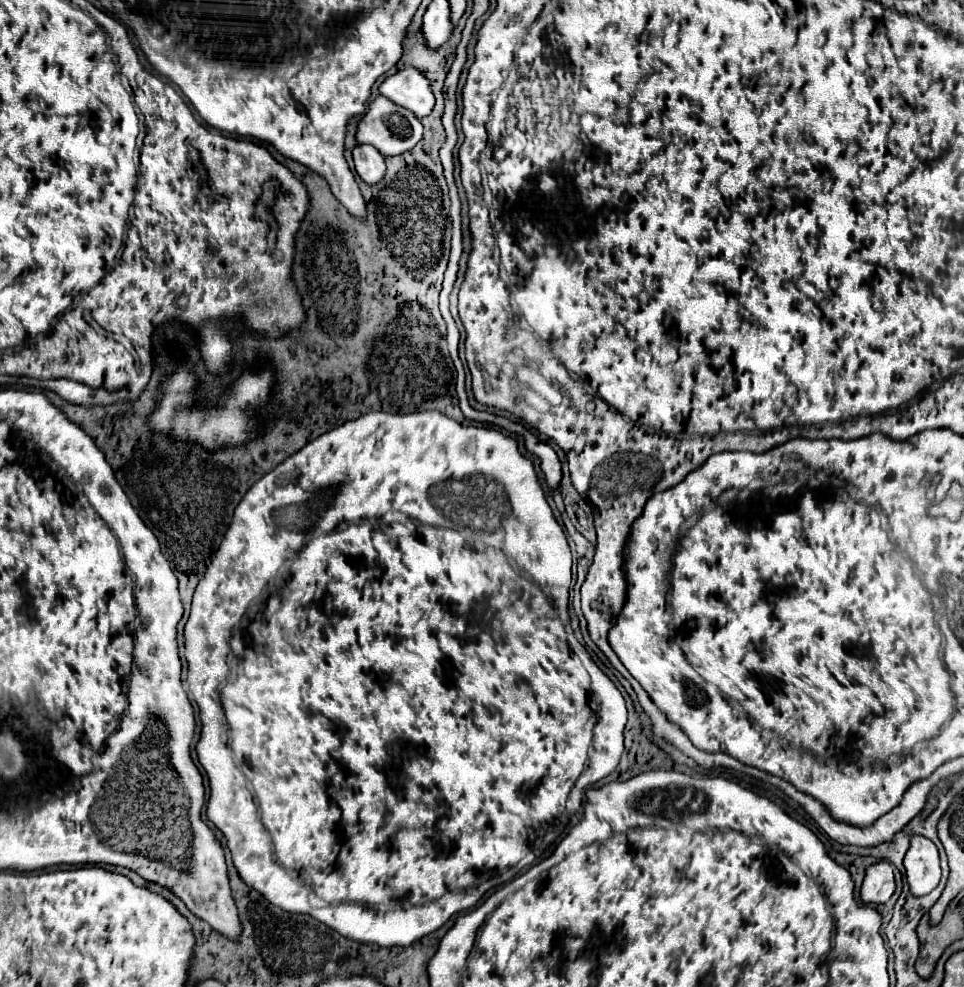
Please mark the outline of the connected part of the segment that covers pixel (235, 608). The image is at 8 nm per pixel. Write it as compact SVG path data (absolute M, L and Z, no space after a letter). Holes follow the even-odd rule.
M426 410L426 412L412 412L412 414L386 414L386 412L370 412L370 414L366 414L366 416L360 416L360 418L358 418L358 420L350 420L350 422L346 422L346 424L342 424L342 426L338 426L338 428L334 428L334 430L330 430L330 432L326 432L326 434L322 434L322 436L318 436L318 440L312 440L312 442L310 442L310 444L306 444L306 446L304 446L304 448L302 448L302 450L298 450L298 452L296 452L296 454L294 454L294 456L290 456L290 458L286 458L286 460L284 460L284 462L282 462L282 464L280 464L280 466L278 466L278 468L274 468L274 470L272 470L272 472L268 472L268 474L266 474L266 476L264 476L264 478L262 478L262 480L258 480L258 482L256 482L256 484L254 484L254 488L250 488L250 492L246 492L246 496L244 496L244 498L242 498L242 500L240 500L240 504L238 504L238 508L236 508L236 512L234 512L234 518L232 518L232 524L230 524L230 528L228 528L228 530L226 530L226 536L224 536L224 540L222 540L222 544L220 544L220 548L218 548L218 552L216 552L216 556L214 556L214 558L212 558L212 562L210 562L210 566L208 566L208 570L206 570L206 574L204 574L204 576L202 576L202 580L200 580L200 582L198 582L198 588L196 588L196 592L194 592L194 600L192 600L192 612L190 612L190 618L188 618L188 622L186 622L186 626L184 626L184 638L186 638L186 662L188 662L188 674L186 674L186 684L188 684L188 692L192 692L192 698L194 698L194 702L196 702L196 704L198 704L198 710L200 710L200 722L202 722L202 732L200 732L200 740L198 740L198 744L196 744L196 754L198 754L198 760L200 760L200 764L202 764L202 768L204 768L204 770L206 770L206 774L208 774L208 780L210 780L210 800L208 800L208 810L206 810L206 816L208 816L208 820L210 820L210 822L214 822L214 824L216 824L216 826L218 826L218 828L220 828L220 830L222 830L222 834L224 834L224 836L226 836L226 842L228 842L228 848L230 848L230 852L232 852L232 862L234 862L234 866L236 866L236 870L238 870L238 874L240 874L240 878L242 878L242 880L244 880L244 882L246 882L246 884L248 884L248 886L250 886L250 888L254 888L254 890L258 890L258 892L260 892L260 894L262 894L262 896L264 896L264 898L266 898L266 900L268 900L268 902L272 902L272 904L276 904L276 906L278 906L278 908L282 908L282 910L292 910L292 912L294 912L294 914L310 914L310 916L314 916L314 918L316 918L316 920L320 920L320 922L324 922L324 924L328 924L328 926L330 926L330 928L332 928L332 930L336 930L336 932L338 932L338 934L342 934L342 936L344 936L344 938L350 938L350 940L356 940L356 942L364 942L364 944L378 944L378 946L384 946L384 948L390 948L390 946L410 946L410 944L412 944L412 942L414 942L414 940L420 940L420 938L422 938L422 936L426 936L426 934L430 934L430 932L434 932L434 930L438 930L438 928L440 928L440 926L442 926L442 924L446 924L446 922L448 922L448 918L450 918L450 916L452 916L452 914L458 914L458 912L462 912L462 910L468 910L468 908L472 908L472 906L474 906L474 904L476 904L476 902L478 902L478 900L480 900L480 898L482 898L482 896L484 896L484 894L486 894L486 892L482 892L482 888L480 888L480 886L484 886L484 884L482 884L482 882L484 882L484 880L488 880L488 878L492 878L492 876L498 876L498 874L502 874L502 872L504 872L504 870L508 870L508 868L510 868L510 870L508 870L508 872L504 872L504 874L502 874L502 884L506 884L506 882L510 882L510 880L512 880L512 878L516 878L516 876L518 876L518 874L520 874L520 872L522 872L522 870L524 870L524 868L526 868L526 866L530 866L530 864L532 864L532 862L534 862L534 860L538 860L538 858L542 858L542 854L544 854L544 852L546 852L546 850L548 850L548 848L550 848L550 846L552 846L552 844L554 844L554 842L556 842L556 838L559 838L559 836L560 836L560 835L561 835L561 834L562 834L562 833L563 833L563 831L564 831L564 830L565 830L565 828L566 828L566 826L567 826L567 825L564 825L564 824L568 824L568 823L569 823L569 821L570 821L570 817L569 817L569 816L571 816L571 815L573 815L573 814L575 814L575 813L576 813L576 812L578 812L578 811L579 811L579 810L580 810L580 809L581 809L581 808L582 808L582 804L583 804L583 800L584 800L584 796L585 796L585 793L584 793L584 792L585 792L585 791L586 791L586 789L587 789L587 788L589 788L589 787L590 787L590 784L596 784L596 782L598 782L598 780L602 780L602 778L604 778L604 776L608 776L608 774L612 774L612 772L614 772L614 770L616 770L616 766L618 766L618 762L620 762L620 756L622 756L622 752L624 752L624 726L626 726L626 718L628 718L628 712L626 712L626 704L624 704L624 698L622 698L622 694L620 694L620 692L618 692L618 688L616 688L616 686L614 686L614 682L612 682L612 680L610 680L610 678L608 678L608 676L606 676L606 674L604 674L604 672L602 672L602 670L600 670L600 668L598 668L598 666L596 666L596 664L594 664L594 662L592 662L592 658L590 658L590 656L588 656L588 652L586 652L586 650L585 650L585 648L584 648L584 647L583 647L583 646L582 646L582 645L581 645L581 644L580 644L580 643L579 643L579 642L578 642L578 641L577 641L577 639L576 639L576 638L575 638L575 635L574 635L574 632L573 632L573 630L572 630L572 628L571 628L571 624L570 624L570 615L569 615L569 608L570 608L570 601L569 601L569 590L570 590L570 586L571 586L571 582L572 582L572 572L571 572L571 568L572 568L572 554L571 554L571 550L570 550L570 547L569 547L569 544L568 544L568 542L567 542L567 539L566 539L566 537L565 537L565 536L566 536L566 534L565 534L565 533L564 533L564 530L563 530L563 527L561 527L561 526L560 526L560 524L558 524L558 522L556 522L556 520L554 520L554 514L552 514L552 508L550 508L550 506L548 506L548 502L546 502L546 496L544 496L544 490L542 490L542 486L540 486L540 482L538 482L538 476L536 476L536 472L534 472L534 466L532 466L532 462L530 462L530 460L528 460L528 458L524 458L524 456L522 456L522 454L520 454L520 452L518 452L518 444L516 444L516 440L515 440L515 439L514 439L514 438L512 438L512 437L510 437L510 436L507 436L507 435L505 435L505 434L502 434L502 432L498 432L498 430L490 430L490 428L480 428L480 426L462 426L462 424L458 424L458 422L456 422L456 420L452 420L452 418L448 418L448 416L444 416L444 414L440 414L440 412L436 412L436 410ZM370 496L378 496L378 502L372 502L372 504L370 504ZM390 510L398 510L398 512L404 512L404 514L406 514L406 516L408 516L408 518L416 518L416 520L408 520L408 522L392 522L392 524L388 524L388 522L382 522L382 520L368 520L368 518L380 518L380 516L384 516L384 514L386 514L386 512L390 512ZM270 584L276 584L276 587L278 587L278 588L282 588L282 587L281 587L281 586L284 586L284 588L282 588L282 590L280 590L280 592L278 592L278 594L272 594L272 596L268 596L268 598L264 598L264 592L266 592L266 588L268 588L268 586L270 586ZM262 598L264 598L264 604L260 604L260 608L262 608L262 612L260 612L260 620L258 620L258 626L256 626L256 628L258 628L258 630L256 630L256 632L254 632L254 636L250 636L250 640L246 640L246 644L234 644L234 636L236 636L236 634L238 634L238 632L240 632L240 626L242 626L242 625L241 625L241 624L242 624L242 622L243 622L243 621L244 621L244 620L245 620L245 619L244 619L244 618L243 618L243 616L244 616L244 615L245 615L245 614L246 614L246 608L248 608L248 607L249 607L249 605L251 605L251 604L254 604L254 602L256 602L256 600L262 600Z

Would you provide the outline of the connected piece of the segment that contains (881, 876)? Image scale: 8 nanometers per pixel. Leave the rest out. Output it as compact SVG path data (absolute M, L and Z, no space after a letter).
M882 860L866 868L866 876L862 882L862 902L864 904L884 904L894 894L894 870L892 864Z

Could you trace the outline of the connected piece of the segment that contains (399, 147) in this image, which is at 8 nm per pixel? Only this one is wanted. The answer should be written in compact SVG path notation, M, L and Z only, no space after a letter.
M378 96L370 104L368 112L362 116L358 124L358 134L356 134L358 144L372 144L384 156L396 156L396 154L410 152L422 140L422 136L424 136L424 126L420 118L416 118L408 108L402 108L384 96Z

